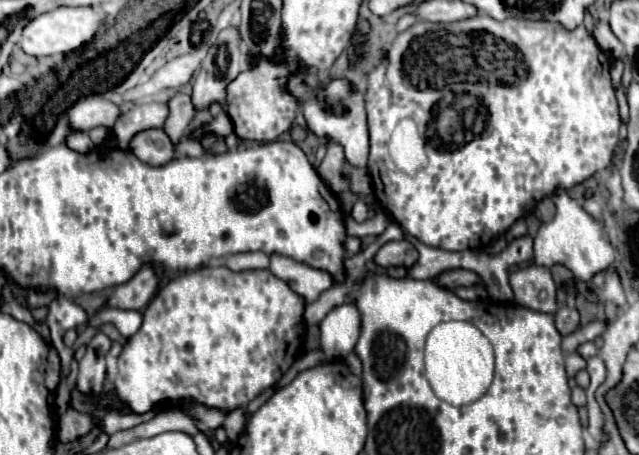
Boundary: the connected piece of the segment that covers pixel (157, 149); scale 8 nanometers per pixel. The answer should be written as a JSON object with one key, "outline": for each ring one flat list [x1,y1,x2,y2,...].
{"outline":[[148,129,130,141,130,151,148,165,164,165,174,157,174,145,162,129]]}

